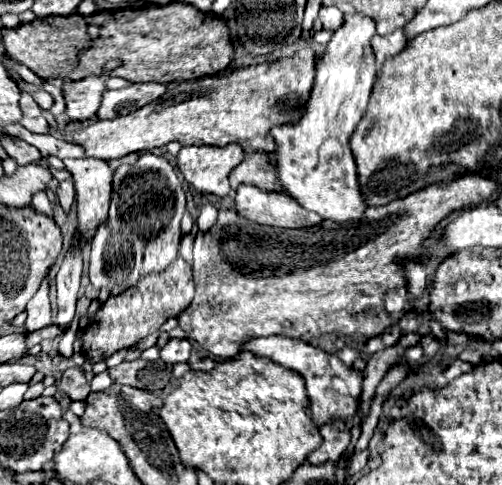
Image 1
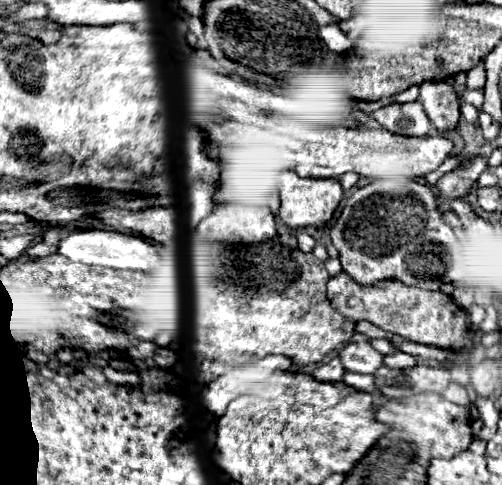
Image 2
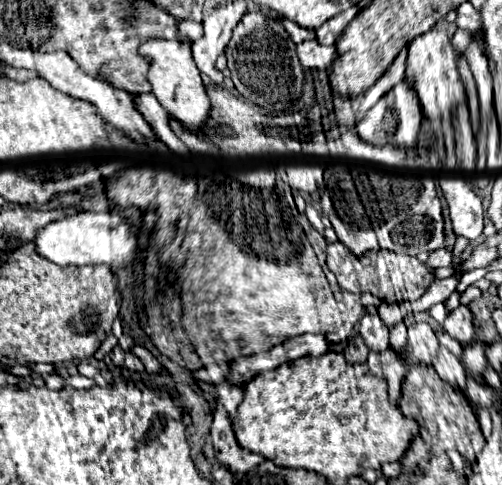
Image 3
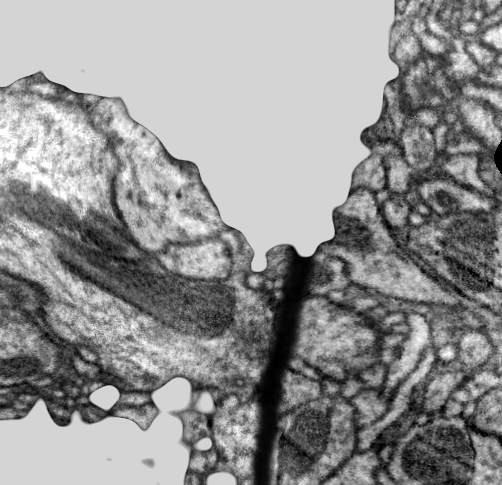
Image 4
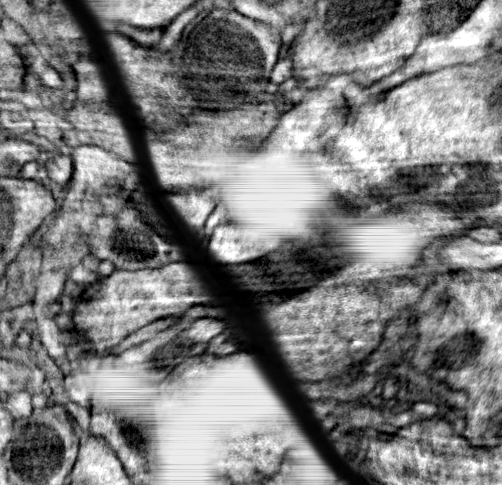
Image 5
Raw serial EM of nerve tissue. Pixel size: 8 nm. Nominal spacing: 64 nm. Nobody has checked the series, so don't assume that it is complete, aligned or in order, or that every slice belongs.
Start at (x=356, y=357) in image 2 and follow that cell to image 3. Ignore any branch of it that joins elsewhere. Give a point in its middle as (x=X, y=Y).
(x=376, y=334)

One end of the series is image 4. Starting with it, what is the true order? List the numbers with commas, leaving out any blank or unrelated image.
4, 5, 1, 2, 3

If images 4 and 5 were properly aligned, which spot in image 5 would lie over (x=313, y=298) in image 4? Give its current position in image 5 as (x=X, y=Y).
(x=123, y=270)

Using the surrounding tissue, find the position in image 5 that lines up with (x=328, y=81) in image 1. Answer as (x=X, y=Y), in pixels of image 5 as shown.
(x=297, y=127)

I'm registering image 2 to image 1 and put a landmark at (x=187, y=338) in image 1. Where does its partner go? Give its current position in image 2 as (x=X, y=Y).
(x=340, y=342)

